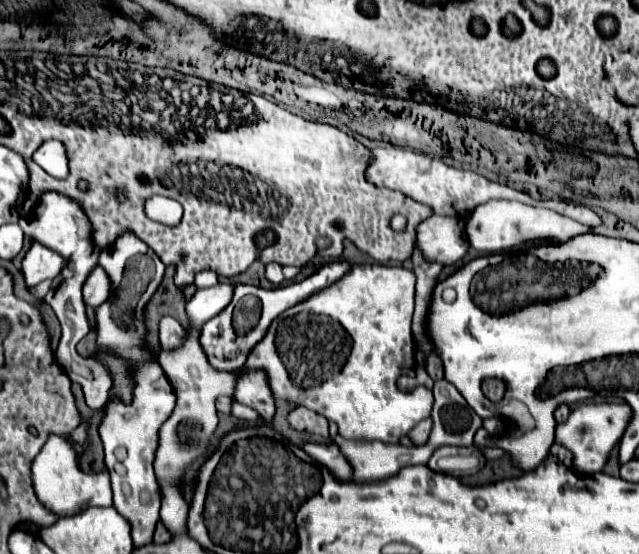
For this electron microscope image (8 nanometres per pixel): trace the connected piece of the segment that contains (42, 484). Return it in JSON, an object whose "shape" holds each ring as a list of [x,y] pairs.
{"shape":[[[51,433],[47,443],[43,445],[41,453],[35,457],[31,465],[31,479],[37,499],[43,503],[45,509],[49,509],[53,515],[63,517],[75,517],[83,513],[87,507],[109,507],[111,505],[111,483],[107,469],[101,473],[87,475],[77,465],[77,455],[71,443],[67,443],[63,437]]]}

